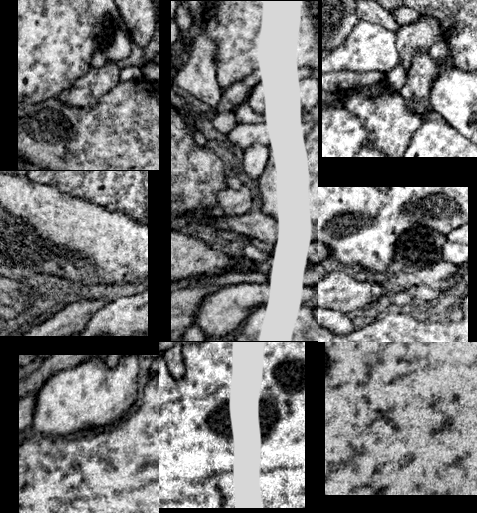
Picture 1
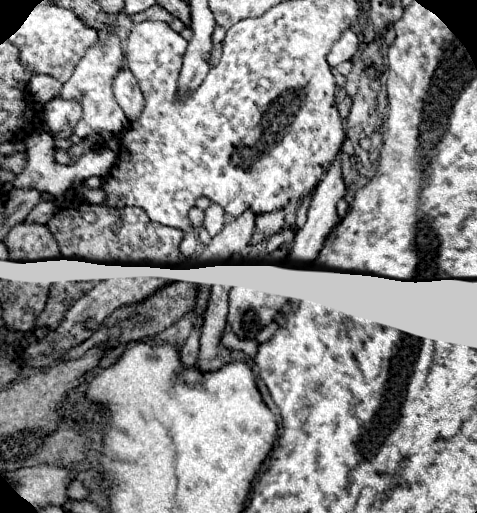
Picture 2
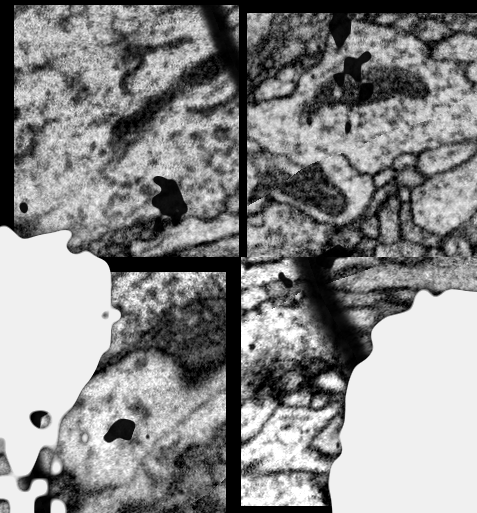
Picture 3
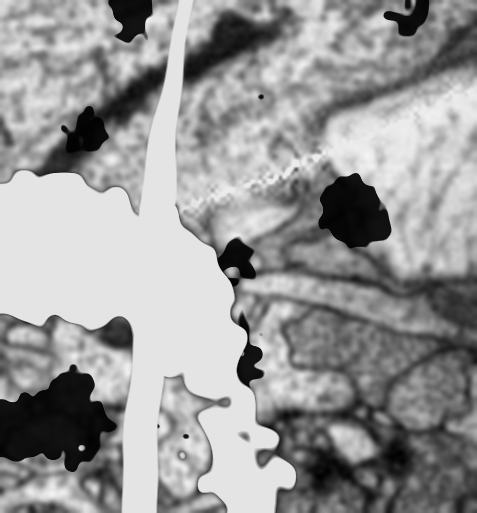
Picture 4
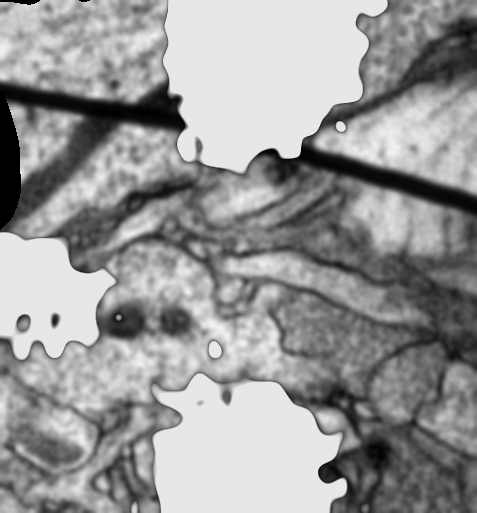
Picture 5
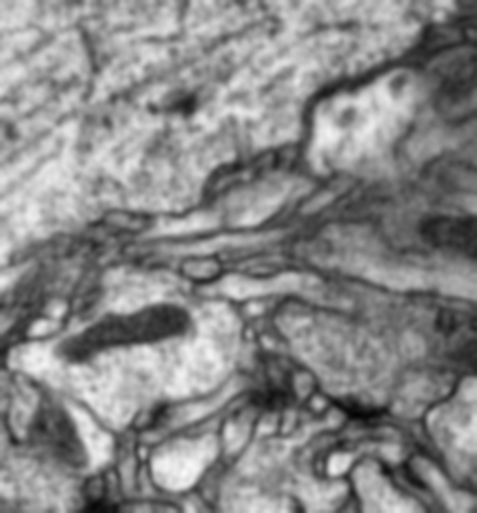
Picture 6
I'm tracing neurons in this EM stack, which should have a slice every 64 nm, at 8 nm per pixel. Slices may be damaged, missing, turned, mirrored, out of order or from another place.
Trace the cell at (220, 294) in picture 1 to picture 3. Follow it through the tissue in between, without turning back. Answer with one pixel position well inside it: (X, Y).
(193, 232)

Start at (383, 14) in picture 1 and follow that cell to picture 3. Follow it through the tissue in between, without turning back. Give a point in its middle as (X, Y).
(459, 256)

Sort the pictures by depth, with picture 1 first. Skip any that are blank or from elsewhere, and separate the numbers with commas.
1, 6, 3, 2, 5, 4

